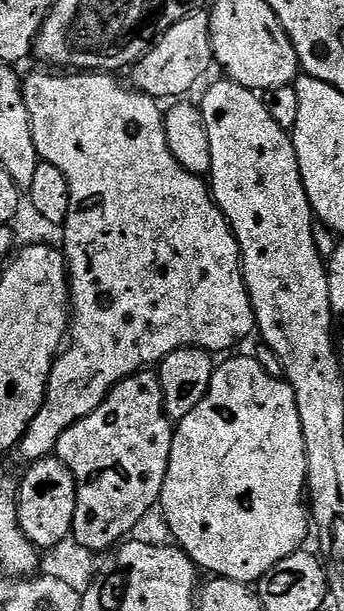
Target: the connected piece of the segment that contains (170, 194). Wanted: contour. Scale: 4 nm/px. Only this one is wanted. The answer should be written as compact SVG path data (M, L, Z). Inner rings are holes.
M56 69L36 71L29 79L23 80L24 104L30 113L30 125L34 145L43 162L62 169L66 181L70 185L70 213L62 225L64 243L62 250L64 260L68 262L68 281L70 284L70 342L57 355L48 388L44 394L44 404L39 413L30 421L26 433L20 438L18 452L25 459L25 464L31 465L39 459L49 458L55 452L58 441L70 425L82 421L108 396L109 391L116 387L126 377L136 375L145 369L155 368L166 356L183 347L201 347L206 352L217 353L224 347L224 343L236 343L248 334L257 330L256 314L248 296L248 286L244 283L242 270L242 252L232 226L220 212L216 200L212 198L209 184L201 176L191 175L170 153L166 141L164 128L165 112L157 100L141 91L123 87L112 73L89 73L77 71L75 73L61 73Z

